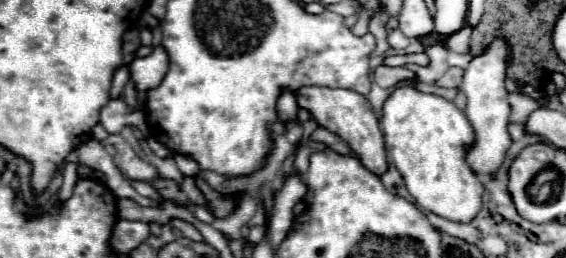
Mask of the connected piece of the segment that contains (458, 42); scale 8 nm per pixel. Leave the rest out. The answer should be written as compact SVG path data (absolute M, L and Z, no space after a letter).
M464 27L460 29L458 33L452 33L446 41L446 47L454 53L460 53L460 55L468 55L470 53L470 33L472 29L470 27Z

